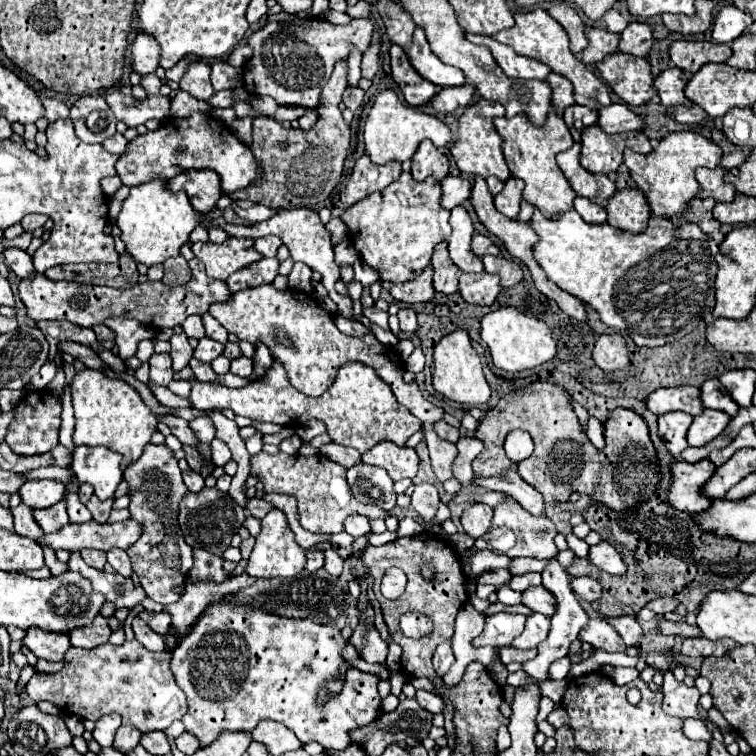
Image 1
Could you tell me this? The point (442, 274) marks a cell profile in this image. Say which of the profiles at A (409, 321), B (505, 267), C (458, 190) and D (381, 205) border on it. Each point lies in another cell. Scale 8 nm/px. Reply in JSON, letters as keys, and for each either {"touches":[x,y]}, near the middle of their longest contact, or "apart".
{"A":"apart","B":"apart","C":"apart","D":{"touches":[434,249]}}

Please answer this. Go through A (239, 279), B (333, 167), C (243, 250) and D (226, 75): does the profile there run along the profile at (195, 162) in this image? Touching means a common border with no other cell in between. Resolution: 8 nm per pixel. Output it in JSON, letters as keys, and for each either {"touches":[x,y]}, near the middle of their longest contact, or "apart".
{"A":"apart","B":{"touches":[256,160]},"C":"apart","D":"apart"}

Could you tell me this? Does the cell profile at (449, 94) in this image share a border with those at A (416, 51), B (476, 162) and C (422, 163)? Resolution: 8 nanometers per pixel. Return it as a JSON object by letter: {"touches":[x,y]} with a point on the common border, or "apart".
{"A":{"touches":[453,86]},"B":{"touches":[469,104]},"C":"apart"}

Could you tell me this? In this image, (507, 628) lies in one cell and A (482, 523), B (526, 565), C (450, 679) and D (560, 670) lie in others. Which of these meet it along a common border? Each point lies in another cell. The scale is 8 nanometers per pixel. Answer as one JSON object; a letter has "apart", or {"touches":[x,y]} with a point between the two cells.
{"A":"apart","B":"apart","C":{"touches":[478,636]},"D":"apart"}

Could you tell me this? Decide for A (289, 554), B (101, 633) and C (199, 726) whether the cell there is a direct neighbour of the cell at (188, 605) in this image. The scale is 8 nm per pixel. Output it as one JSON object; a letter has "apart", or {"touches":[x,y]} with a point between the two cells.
{"A":{"touches":[250,575]},"B":"apart","C":{"touches":[204,610]}}

